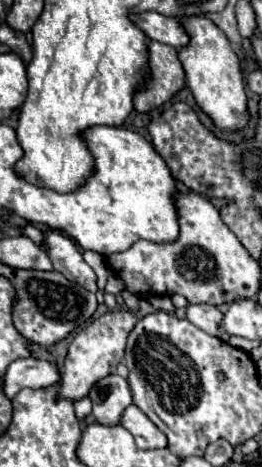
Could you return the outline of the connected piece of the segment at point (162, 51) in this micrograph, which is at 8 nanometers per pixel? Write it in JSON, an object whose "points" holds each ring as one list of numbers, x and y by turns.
{"points":[[149,42,149,66,151,80,147,88,135,94,135,110,151,112,169,102,179,90,185,88,185,72,173,46,161,42]]}

